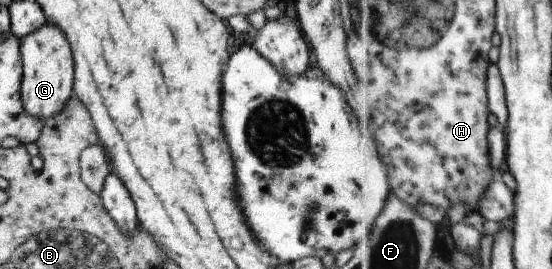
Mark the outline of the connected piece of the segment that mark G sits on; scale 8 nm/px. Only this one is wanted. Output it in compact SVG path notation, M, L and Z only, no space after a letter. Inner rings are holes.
M46 21L19 38L19 46L22 72L19 94L22 109L37 119L46 119L59 112L72 95L73 59L70 57L70 47L62 31Z

